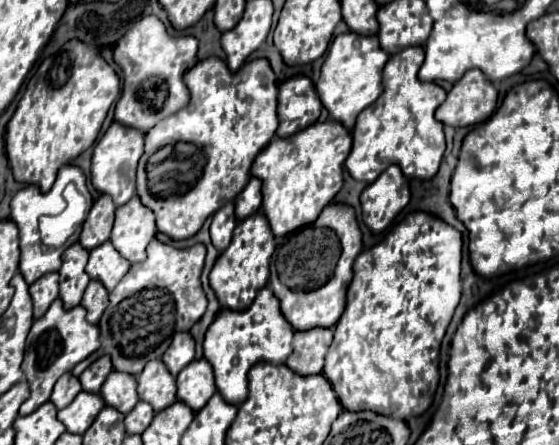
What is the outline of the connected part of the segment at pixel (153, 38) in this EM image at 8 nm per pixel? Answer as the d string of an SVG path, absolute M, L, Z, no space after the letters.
M142 17L114 47L114 63L124 73L122 97L116 103L114 117L126 127L142 133L150 131L158 121L176 113L190 101L190 91L184 83L184 73L196 65L198 39L196 37L170 37L164 23L154 17Z

